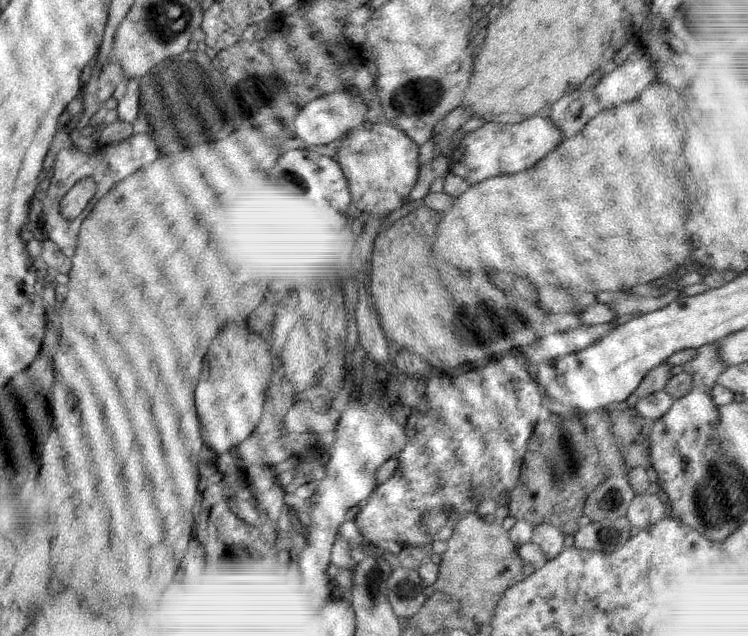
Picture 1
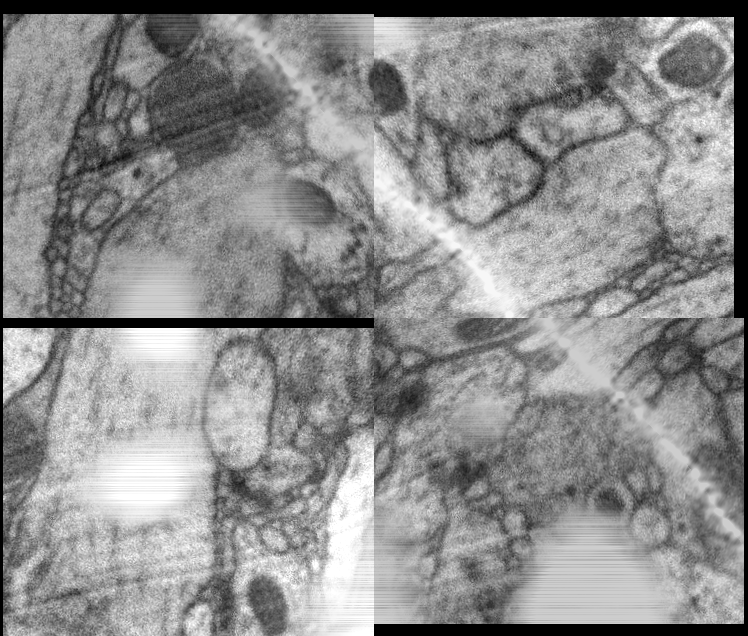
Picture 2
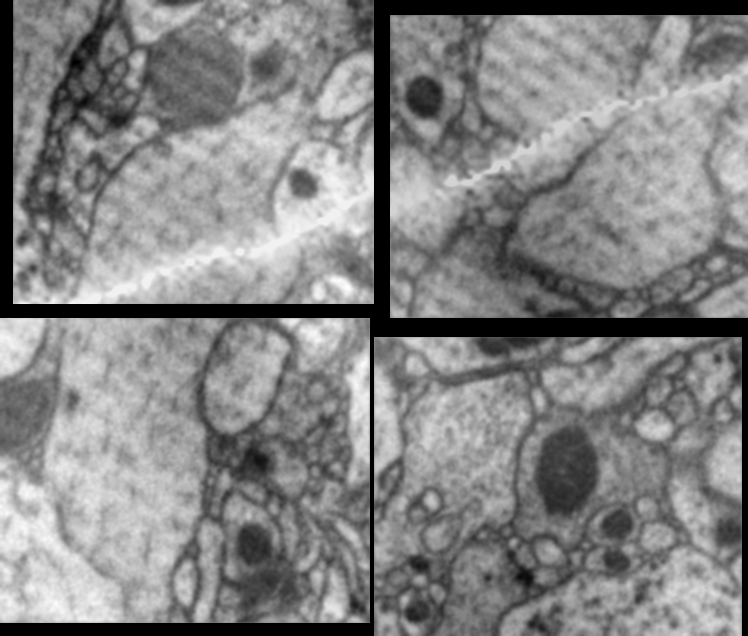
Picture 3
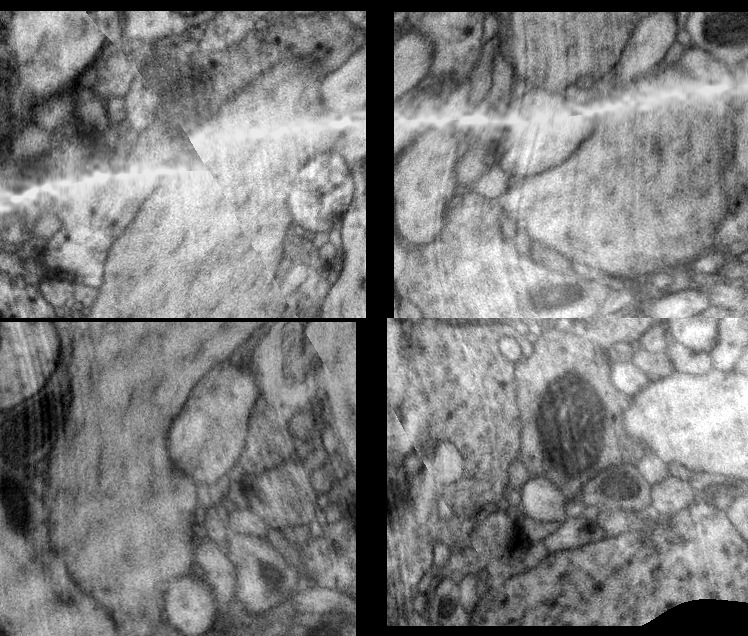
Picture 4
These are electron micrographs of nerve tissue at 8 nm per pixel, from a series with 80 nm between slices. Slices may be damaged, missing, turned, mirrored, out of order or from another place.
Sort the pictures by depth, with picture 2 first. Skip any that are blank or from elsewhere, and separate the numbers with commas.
2, 1, 3, 4

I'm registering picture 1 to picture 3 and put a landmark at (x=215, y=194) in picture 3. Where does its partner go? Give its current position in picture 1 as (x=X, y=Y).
(x=213, y=201)

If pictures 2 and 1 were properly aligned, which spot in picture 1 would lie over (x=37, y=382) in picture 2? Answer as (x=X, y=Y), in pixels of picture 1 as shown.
(x=34, y=361)

